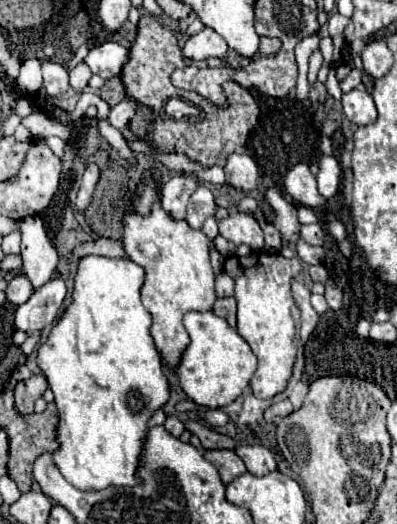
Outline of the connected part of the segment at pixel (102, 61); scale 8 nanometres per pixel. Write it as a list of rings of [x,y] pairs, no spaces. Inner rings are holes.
[[[107,41],[103,45],[93,47],[87,53],[85,63],[91,67],[91,71],[95,75],[99,75],[101,79],[109,79],[109,77],[115,77],[121,73],[121,67],[127,63],[127,57],[129,57],[127,47]]]

